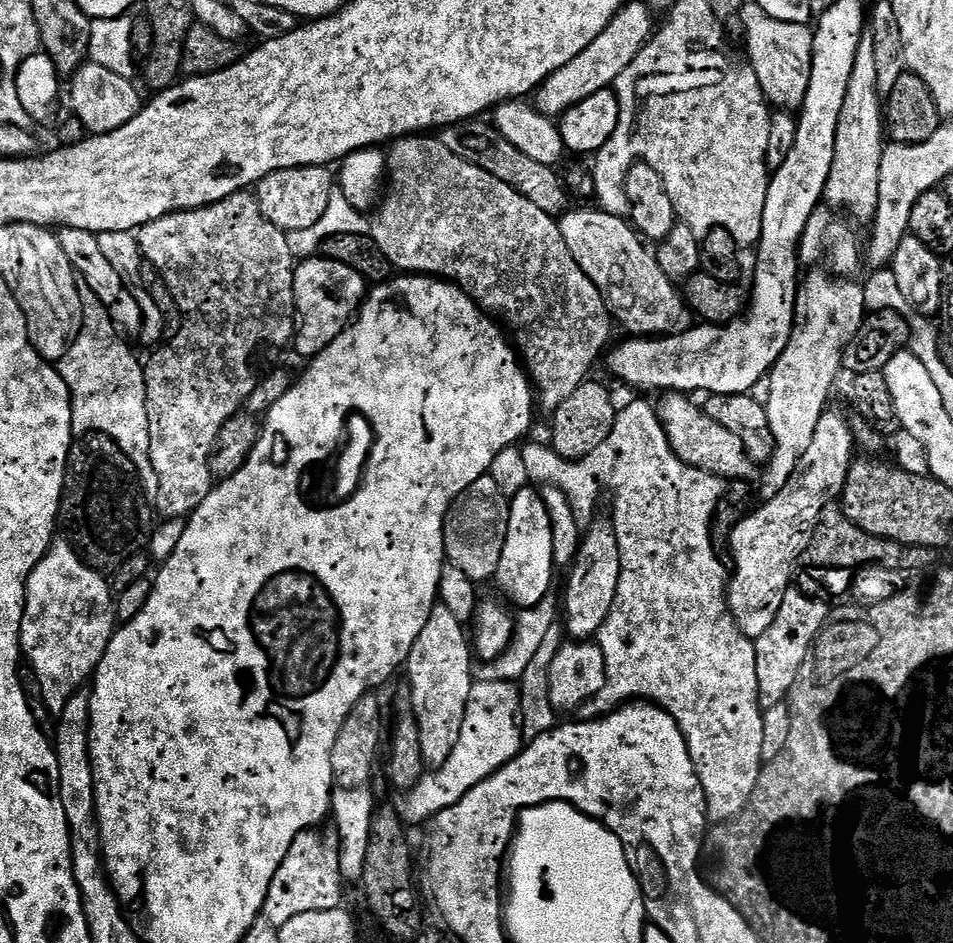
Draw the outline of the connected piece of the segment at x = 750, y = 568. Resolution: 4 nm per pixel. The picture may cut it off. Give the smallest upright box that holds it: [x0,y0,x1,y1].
[728,406,854,641]

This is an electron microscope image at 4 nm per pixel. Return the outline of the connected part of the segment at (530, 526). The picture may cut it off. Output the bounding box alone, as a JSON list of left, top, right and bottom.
[494,487,554,610]

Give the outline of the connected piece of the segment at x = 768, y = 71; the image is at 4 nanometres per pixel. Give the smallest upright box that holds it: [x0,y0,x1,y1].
[738,2,813,110]

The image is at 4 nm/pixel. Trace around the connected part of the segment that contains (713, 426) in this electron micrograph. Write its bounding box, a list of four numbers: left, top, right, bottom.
[658,394,758,482]

